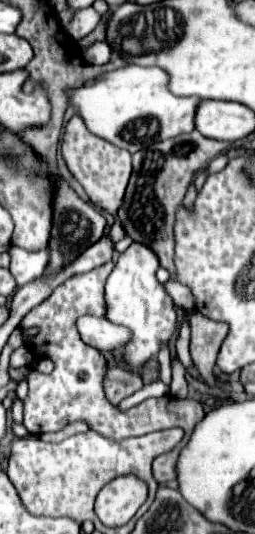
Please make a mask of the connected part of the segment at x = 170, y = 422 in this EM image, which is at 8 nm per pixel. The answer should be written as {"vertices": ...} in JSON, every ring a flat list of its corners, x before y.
{"vertices":[[106,262,86,274,74,274,70,282,64,282,46,298,40,306,32,308,20,328,38,328,40,332,34,336,32,346,42,346,42,354,54,362,52,374,40,374,36,370,30,372,28,378,28,398,24,400,24,426,30,434,56,432,62,430,68,422,82,420,94,432,108,436,112,440,124,440,140,434,148,434,154,430,166,430,180,426,184,430,182,446,188,442,196,422,204,418,204,408,200,402,184,398,178,400,174,396,162,396,158,400,146,400,126,412,118,410,114,404,106,400,104,394,104,376,108,370,108,360,96,348,82,342,76,320,80,314,102,314,106,316,104,304,104,284,110,272,114,270,114,262]]}

